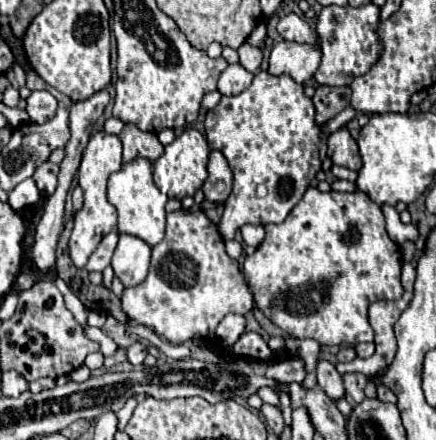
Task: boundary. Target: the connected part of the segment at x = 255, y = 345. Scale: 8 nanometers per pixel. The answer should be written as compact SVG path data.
M257 331L243 333L241 339L233 345L233 351L241 357L251 357L259 361L269 361L273 357L273 349L267 345L267 341Z

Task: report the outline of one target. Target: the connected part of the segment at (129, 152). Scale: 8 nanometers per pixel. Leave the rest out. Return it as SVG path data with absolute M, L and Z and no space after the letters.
M127 123L119 135L123 143L123 163L135 161L137 157L145 157L151 163L163 155L163 145L159 143L155 133L145 133L139 127Z

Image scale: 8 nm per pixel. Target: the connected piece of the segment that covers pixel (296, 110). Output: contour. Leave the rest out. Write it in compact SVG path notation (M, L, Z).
M259 71L249 89L235 97L221 97L221 101L207 111L205 117L205 133L211 149L219 149L231 169L233 169L233 191L225 201L223 219L219 231L225 241L233 239L235 231L241 229L245 223L283 223L289 211L297 205L297 201L307 191L309 183L315 179L317 171L321 169L323 153L327 143L323 139L321 127L315 125L315 107L309 97L303 93L303 85L295 83L291 77L281 75L273 77L267 71Z

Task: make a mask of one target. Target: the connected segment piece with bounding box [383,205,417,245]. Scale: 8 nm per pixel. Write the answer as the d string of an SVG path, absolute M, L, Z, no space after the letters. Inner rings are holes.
M383 205L383 215L385 215L385 219L387 219L387 233L389 233L389 237L391 237L397 245L405 243L407 239L409 239L409 241L415 241L415 239L417 239L417 229L415 229L415 225L403 225L403 223L399 221L399 213L397 213L395 207Z

